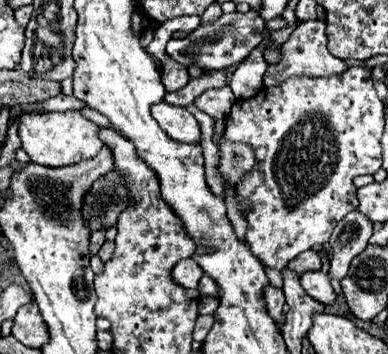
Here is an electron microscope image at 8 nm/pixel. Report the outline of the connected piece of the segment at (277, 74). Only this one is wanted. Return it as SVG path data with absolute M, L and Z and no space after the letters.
M309 20L309 22L301 22L293 30L289 40L281 46L281 60L277 64L269 66L269 70L263 76L263 84L267 88L269 86L279 86L281 82L285 82L291 76L309 76L309 78L333 76L333 74L345 72L345 68L347 68L347 64L343 60L337 60L335 56L331 56L329 50L327 50L325 22L323 20Z

